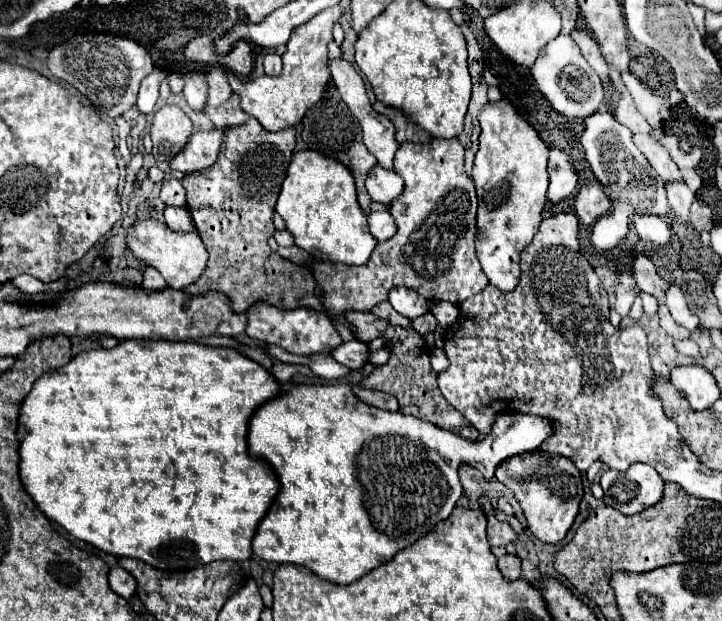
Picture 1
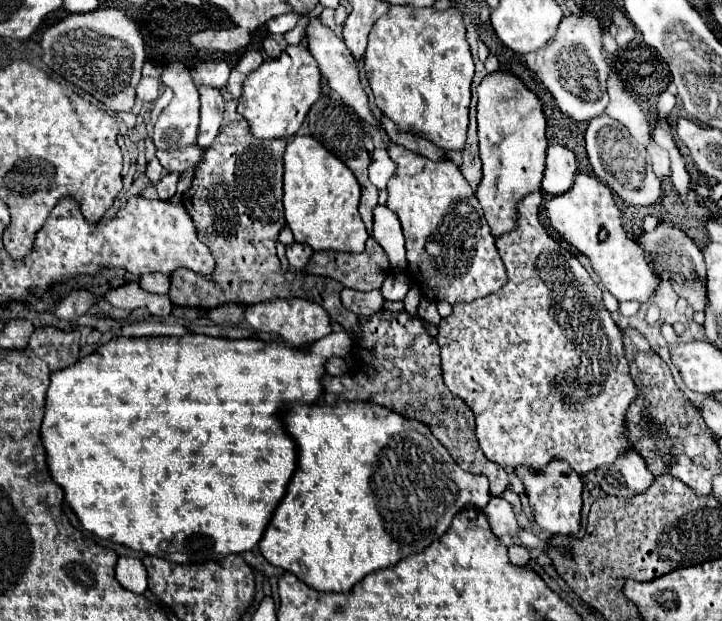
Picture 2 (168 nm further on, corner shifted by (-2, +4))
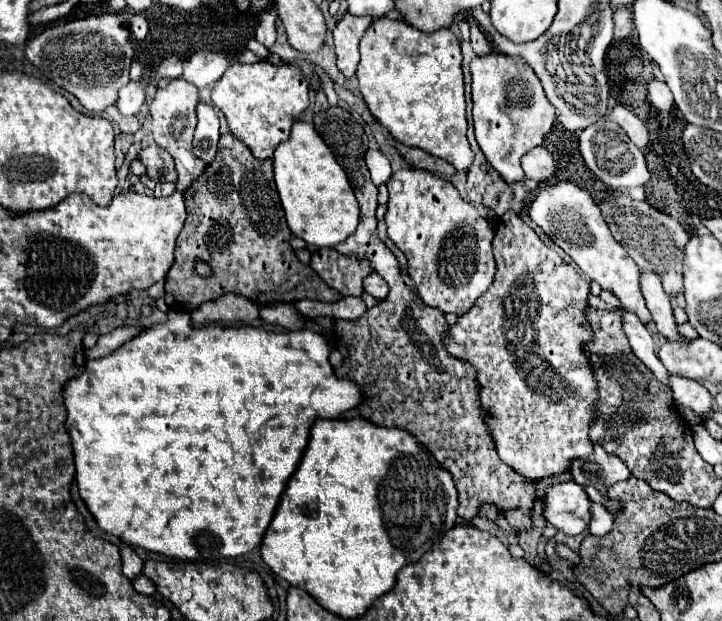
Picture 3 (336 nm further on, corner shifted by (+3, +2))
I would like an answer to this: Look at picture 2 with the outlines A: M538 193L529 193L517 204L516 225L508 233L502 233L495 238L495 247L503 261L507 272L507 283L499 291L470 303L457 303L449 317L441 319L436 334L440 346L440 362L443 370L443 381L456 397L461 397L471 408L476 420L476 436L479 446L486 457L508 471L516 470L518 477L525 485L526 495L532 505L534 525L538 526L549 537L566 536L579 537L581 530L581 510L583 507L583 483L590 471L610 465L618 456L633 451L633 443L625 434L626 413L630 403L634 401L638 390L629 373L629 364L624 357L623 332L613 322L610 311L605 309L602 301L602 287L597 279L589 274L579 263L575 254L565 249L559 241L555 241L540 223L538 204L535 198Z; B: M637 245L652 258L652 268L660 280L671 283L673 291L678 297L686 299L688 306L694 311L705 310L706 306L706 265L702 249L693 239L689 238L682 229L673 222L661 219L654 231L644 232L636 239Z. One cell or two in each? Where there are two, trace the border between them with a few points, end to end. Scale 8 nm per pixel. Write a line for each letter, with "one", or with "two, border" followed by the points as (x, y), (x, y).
A: two, border (515, 469), (524, 465), (532, 471), (539, 472), (551, 460), (559, 459), (583, 478)
B: one

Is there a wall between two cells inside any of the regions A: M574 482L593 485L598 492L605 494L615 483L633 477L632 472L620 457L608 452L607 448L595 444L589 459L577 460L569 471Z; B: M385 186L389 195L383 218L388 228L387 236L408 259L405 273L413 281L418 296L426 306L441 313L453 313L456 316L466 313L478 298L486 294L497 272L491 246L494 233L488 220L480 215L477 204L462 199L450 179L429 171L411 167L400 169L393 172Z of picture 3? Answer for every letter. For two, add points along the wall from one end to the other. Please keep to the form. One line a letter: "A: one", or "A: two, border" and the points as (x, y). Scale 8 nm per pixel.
A: one
B: one

